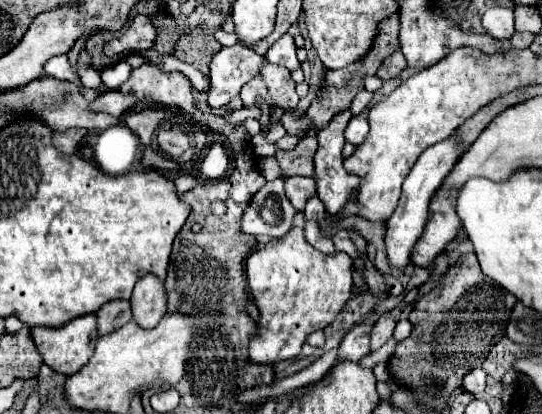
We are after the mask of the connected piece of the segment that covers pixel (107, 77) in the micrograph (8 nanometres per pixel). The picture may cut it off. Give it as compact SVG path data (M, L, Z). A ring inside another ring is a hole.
M121 60L116 65L104 68L100 77L109 90L117 90L129 78L131 71L131 66L125 60Z

